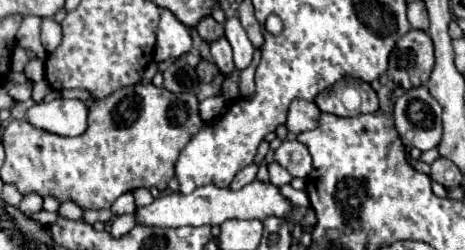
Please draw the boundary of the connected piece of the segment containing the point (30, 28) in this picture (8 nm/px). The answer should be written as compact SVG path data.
M24 16L22 26L16 34L16 42L24 50L32 50L40 60L46 60L46 50L40 42L40 22L42 20L38 16Z

